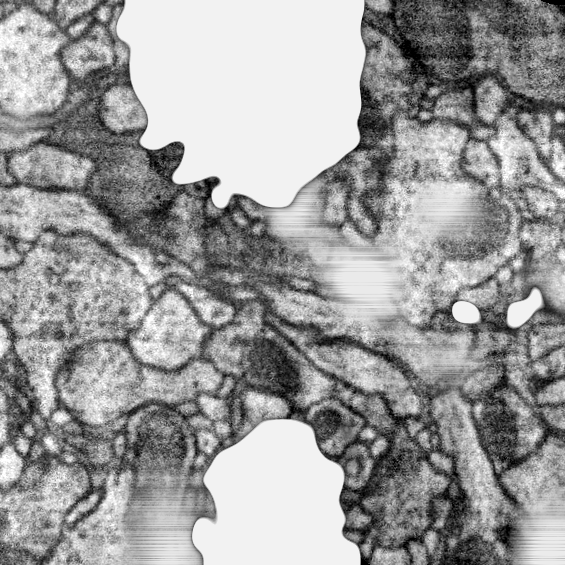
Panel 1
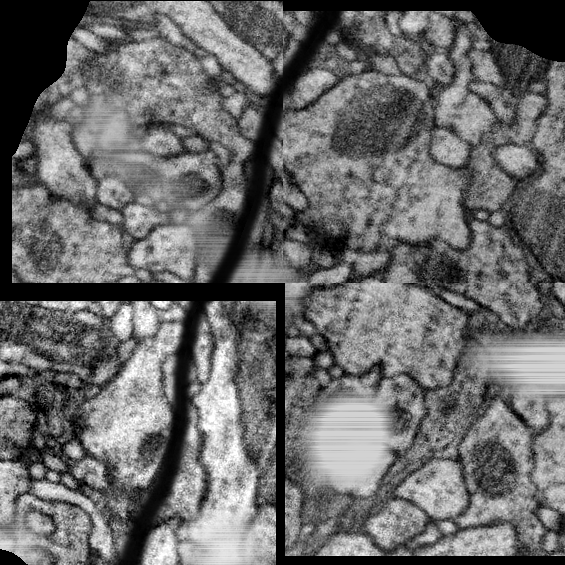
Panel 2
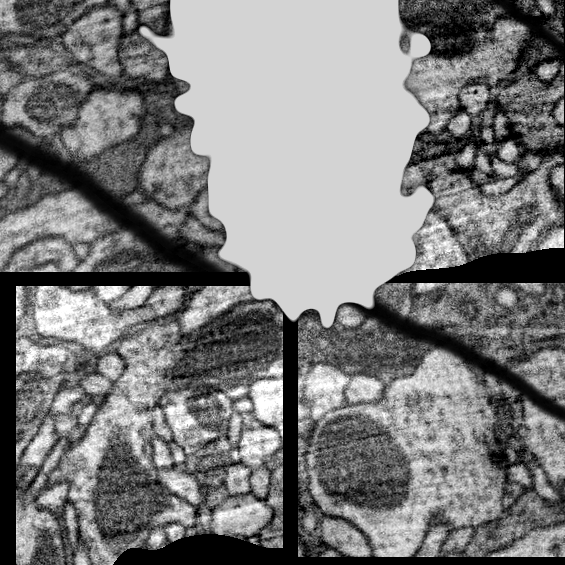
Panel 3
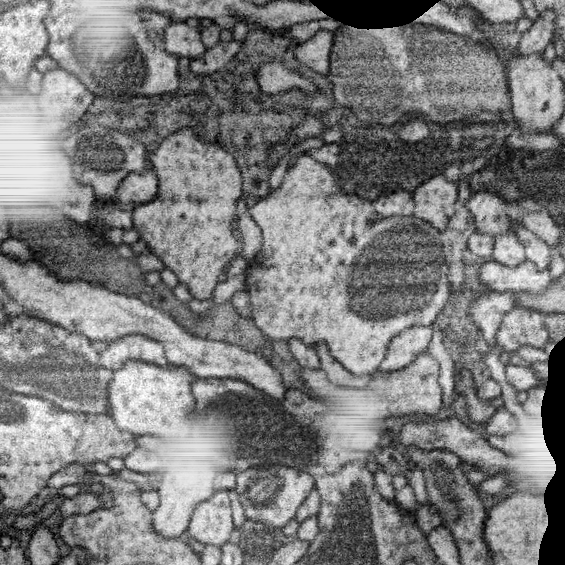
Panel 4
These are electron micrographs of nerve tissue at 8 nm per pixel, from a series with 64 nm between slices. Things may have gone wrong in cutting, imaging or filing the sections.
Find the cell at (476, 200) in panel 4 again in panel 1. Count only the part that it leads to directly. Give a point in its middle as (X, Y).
(562, 166)

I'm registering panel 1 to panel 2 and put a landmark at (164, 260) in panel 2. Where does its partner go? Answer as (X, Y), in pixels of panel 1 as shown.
(245, 423)

